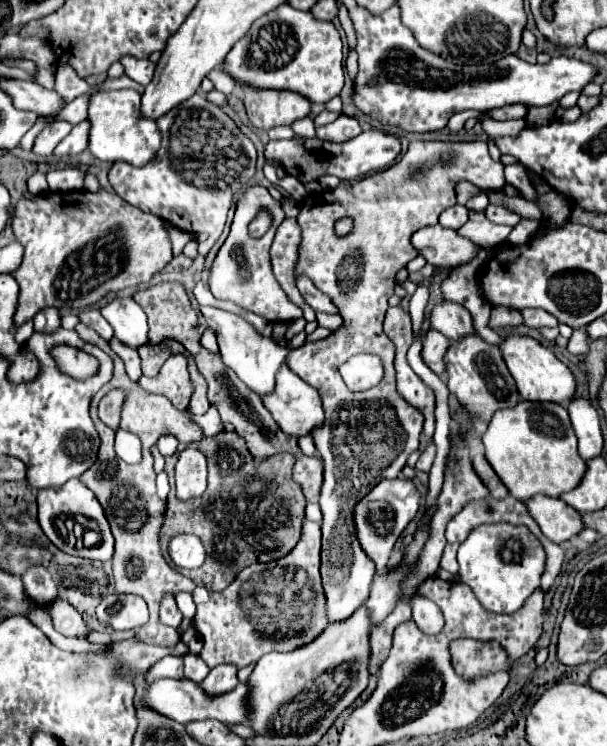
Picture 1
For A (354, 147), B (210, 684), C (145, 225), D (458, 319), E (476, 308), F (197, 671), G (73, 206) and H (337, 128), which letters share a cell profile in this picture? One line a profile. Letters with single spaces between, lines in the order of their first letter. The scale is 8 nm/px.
A
B
C G
D
E
F
H

